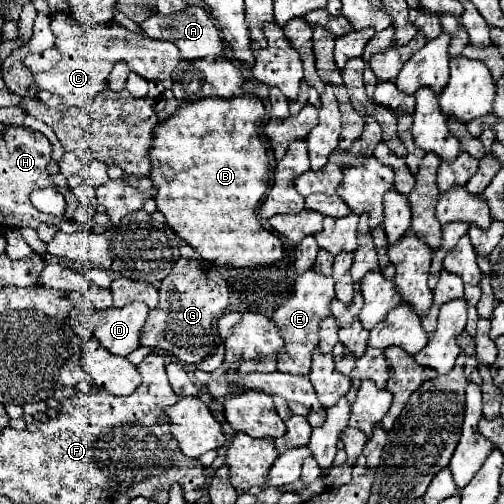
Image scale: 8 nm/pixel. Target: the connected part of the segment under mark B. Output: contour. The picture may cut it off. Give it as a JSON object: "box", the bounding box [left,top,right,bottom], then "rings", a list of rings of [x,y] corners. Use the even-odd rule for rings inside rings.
{"box":[150,93,284,267],"rings":[[[242,93],[234,99],[199,99],[190,105],[181,103],[174,115],[156,127],[150,149],[150,177],[158,189],[154,201],[170,227],[172,221],[182,221],[178,229],[172,227],[174,233],[210,265],[264,267],[274,265],[284,257],[284,245],[280,237],[264,229],[258,219],[260,205],[270,185],[270,157],[260,131],[266,123],[264,119],[264,103],[250,93]]]}

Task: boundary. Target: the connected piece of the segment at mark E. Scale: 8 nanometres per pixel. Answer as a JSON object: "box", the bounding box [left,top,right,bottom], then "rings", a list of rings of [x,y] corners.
{"box":[272,269,334,375],"rings":[[[308,269],[306,273],[298,275],[294,283],[294,295],[280,305],[274,313],[272,319],[280,331],[280,337],[284,339],[286,351],[280,355],[278,369],[286,373],[296,373],[296,375],[308,375],[310,373],[310,355],[318,347],[318,331],[320,331],[320,321],[330,315],[328,303],[334,297],[334,279],[326,277],[314,269]]]}

